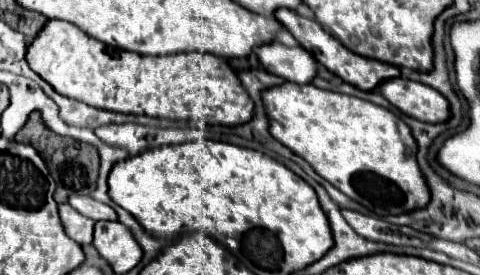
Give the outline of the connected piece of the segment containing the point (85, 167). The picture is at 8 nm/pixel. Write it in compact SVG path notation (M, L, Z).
M38 112L30 114L28 122L18 130L16 140L22 144L30 144L46 160L50 174L56 180L54 200L58 204L68 202L68 198L72 194L90 194L96 188L96 178L98 178L98 152L96 152L96 148L90 144L78 142L74 138L54 136L54 132L48 130L48 126L42 122L42 116Z

